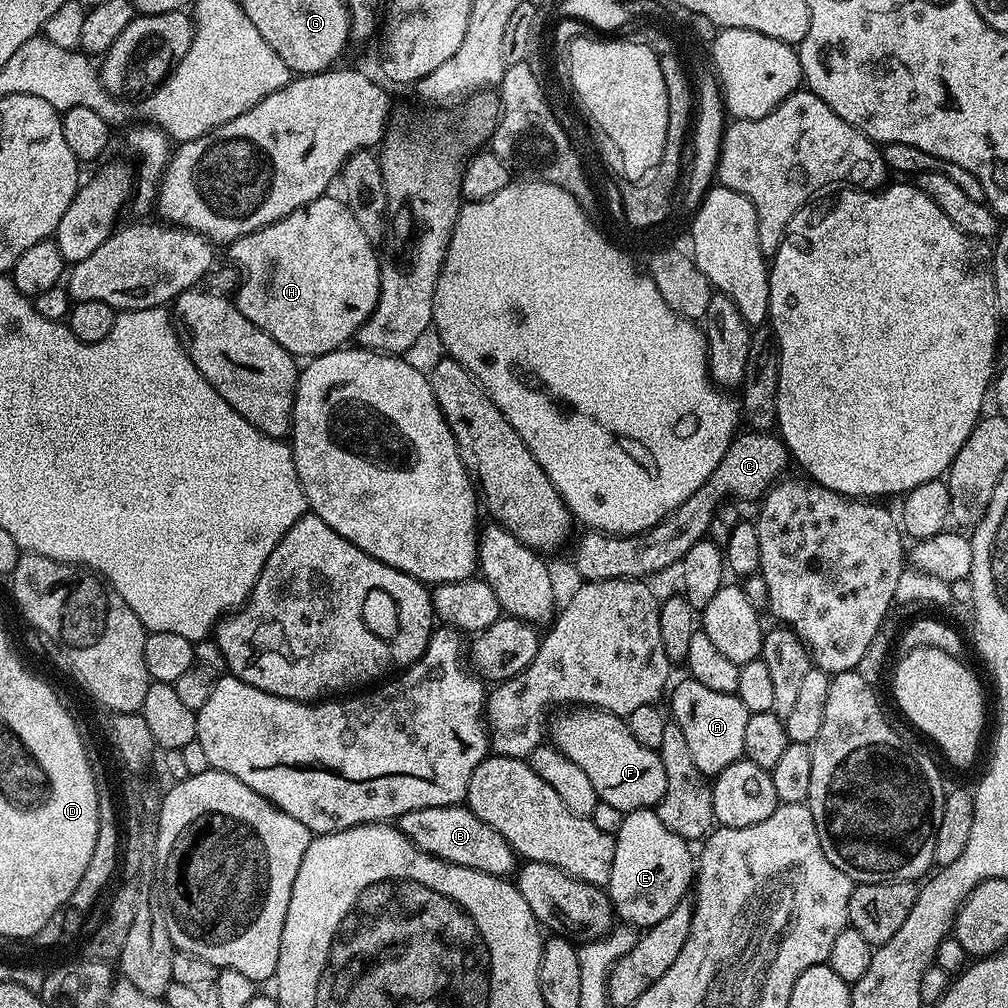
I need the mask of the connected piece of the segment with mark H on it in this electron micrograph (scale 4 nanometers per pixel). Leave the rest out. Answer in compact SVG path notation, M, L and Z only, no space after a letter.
M325 194L314 202L286 214L286 218L276 220L264 228L259 228L257 232L251 232L248 236L232 241L230 245L232 260L236 263L237 270L240 271L240 289L237 290L236 296L234 295L234 303L238 310L242 310L242 314L246 314L246 318L250 318L250 322L254 322L254 326L266 330L266 334L270 334L270 338L274 338L274 342L281 344L293 356L311 358L332 352L335 348L345 347L355 337L356 331L372 317L372 311L378 302L380 293L380 260L378 255L376 256L375 250L377 249L374 247L374 243L362 234L362 228L358 226L354 214L348 209L345 201L340 198L335 200L332 194Z

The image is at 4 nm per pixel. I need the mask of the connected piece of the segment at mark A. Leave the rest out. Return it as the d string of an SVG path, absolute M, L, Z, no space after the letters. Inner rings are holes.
M691 678L673 687L671 723L676 724L690 746L690 754L702 770L702 774L714 778L726 766L741 759L746 746L746 722L750 713L742 706L740 699L734 694L722 694L718 690L709 690L702 682Z

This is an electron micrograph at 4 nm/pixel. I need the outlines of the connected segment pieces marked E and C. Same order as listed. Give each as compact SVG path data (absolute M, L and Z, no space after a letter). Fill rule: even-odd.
M651 808L627 813L615 837L614 870L606 886L615 915L637 930L654 926L689 895L694 884L694 852L688 849L689 841L662 826L662 818Z
M741 431L726 450L722 462L718 462L714 474L710 474L710 478L706 478L706 482L702 482L702 486L698 486L698 490L694 490L694 494L690 494L690 498L682 502L682 506L666 514L662 522L638 530L633 536L621 536L606 531L581 531L581 536L575 537L576 549L572 552L572 564L581 576L579 579L584 582L639 580L652 578L648 576L670 567L671 564L679 565L686 550L707 537L710 518L714 518L719 504L725 503L726 498L736 502L759 501L785 475L784 467L787 464L790 464L790 453L779 435L772 432Z

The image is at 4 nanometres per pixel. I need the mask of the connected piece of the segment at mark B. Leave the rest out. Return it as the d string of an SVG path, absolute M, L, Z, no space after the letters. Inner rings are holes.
M464 804L410 810L398 818L398 827L406 838L414 842L414 846L451 864L505 878L511 877L518 867L518 857L510 842L506 842L506 838L502 838L494 826L486 826L486 822L482 822L482 818L478 818L478 814Z

